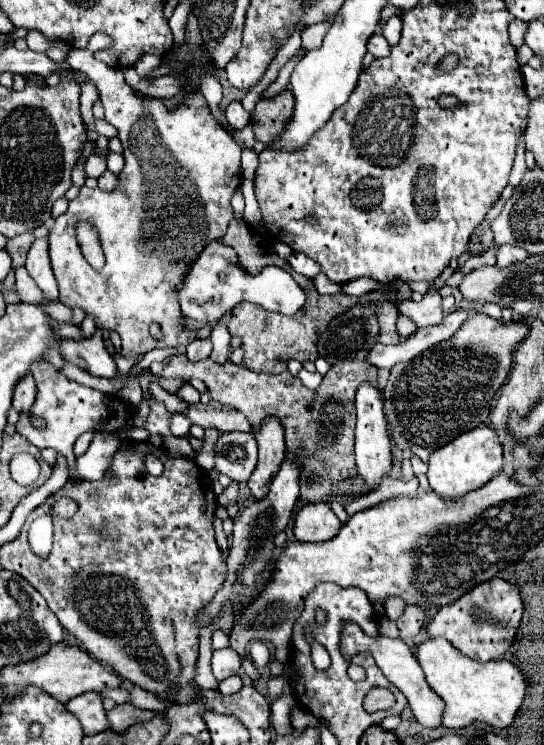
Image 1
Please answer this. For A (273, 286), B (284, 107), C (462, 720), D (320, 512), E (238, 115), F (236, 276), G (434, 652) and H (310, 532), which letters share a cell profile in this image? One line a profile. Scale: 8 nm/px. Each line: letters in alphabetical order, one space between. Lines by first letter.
A F
B
C G
D H
E

